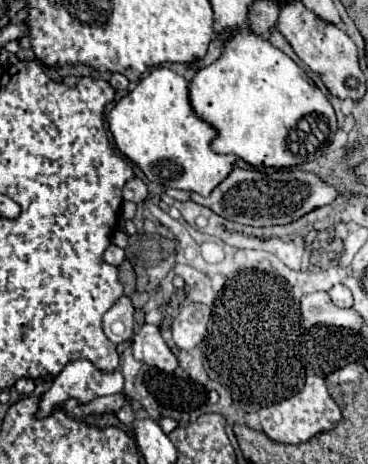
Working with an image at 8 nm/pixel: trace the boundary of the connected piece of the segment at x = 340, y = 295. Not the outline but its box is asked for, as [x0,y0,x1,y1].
[328,285,352,307]

